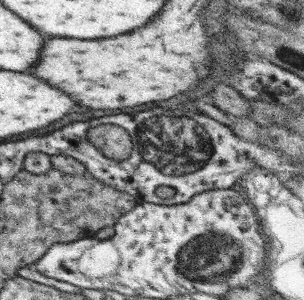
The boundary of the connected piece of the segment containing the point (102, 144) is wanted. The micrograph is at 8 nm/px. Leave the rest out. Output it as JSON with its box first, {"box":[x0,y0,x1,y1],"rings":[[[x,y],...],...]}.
{"box":[88,124,132,160],"rings":[[[103,124],[88,130],[93,145],[98,146],[101,153],[113,160],[125,160],[132,151],[129,133],[121,127]]]}

